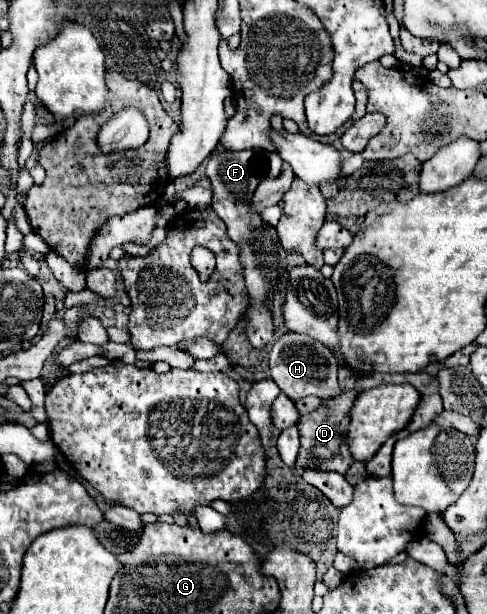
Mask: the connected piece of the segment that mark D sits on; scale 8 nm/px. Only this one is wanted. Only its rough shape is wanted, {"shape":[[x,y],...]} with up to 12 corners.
{"shape":[[357,390],[327,398],[297,428],[297,468],[347,474]]}

